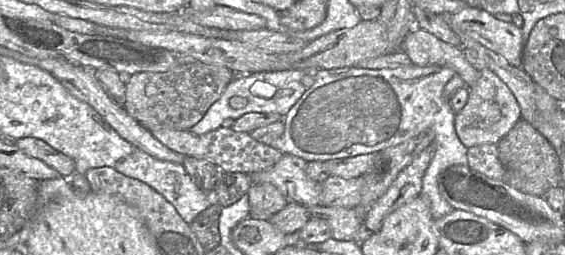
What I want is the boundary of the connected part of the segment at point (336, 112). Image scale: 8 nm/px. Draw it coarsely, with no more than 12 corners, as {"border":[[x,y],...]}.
{"border":[[439,65],[317,70],[283,154],[326,162],[431,131],[421,195],[468,166]]}

